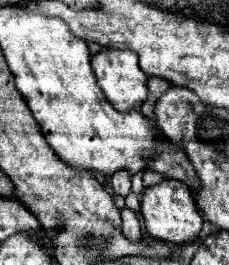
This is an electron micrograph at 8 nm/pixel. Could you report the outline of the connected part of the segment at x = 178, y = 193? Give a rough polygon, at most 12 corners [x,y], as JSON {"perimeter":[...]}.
{"perimeter":[[182,182],[144,190],[142,216],[152,238],[194,242],[202,224]]}

